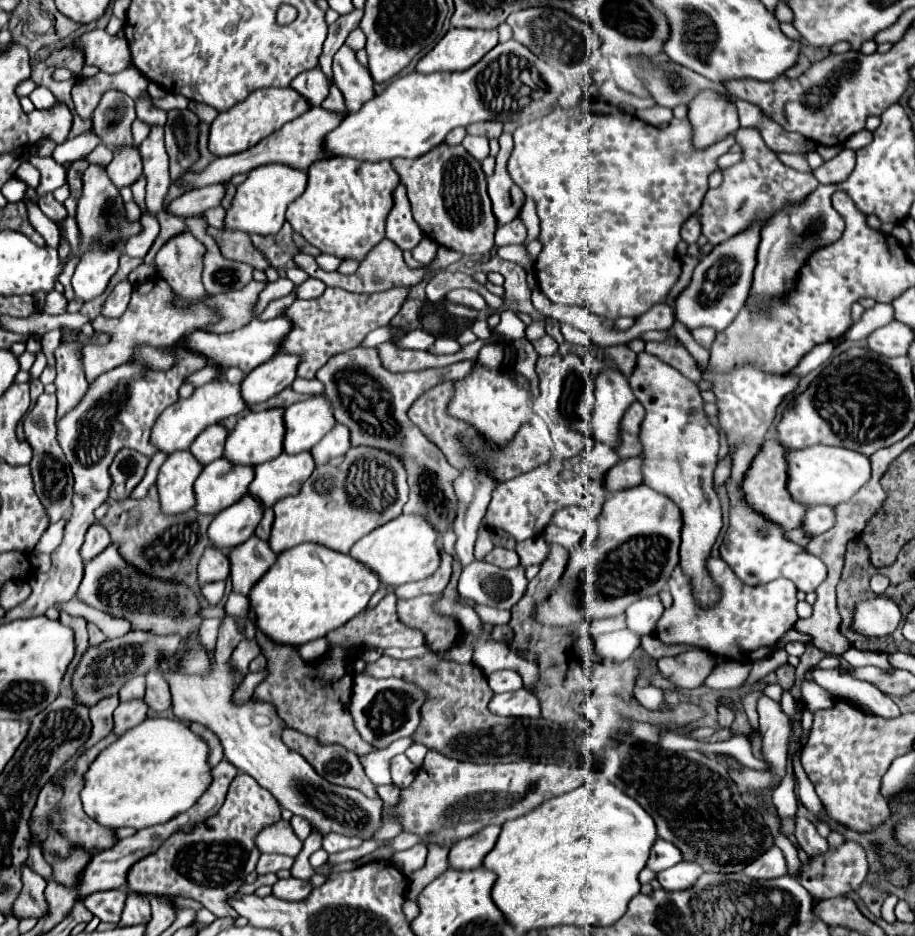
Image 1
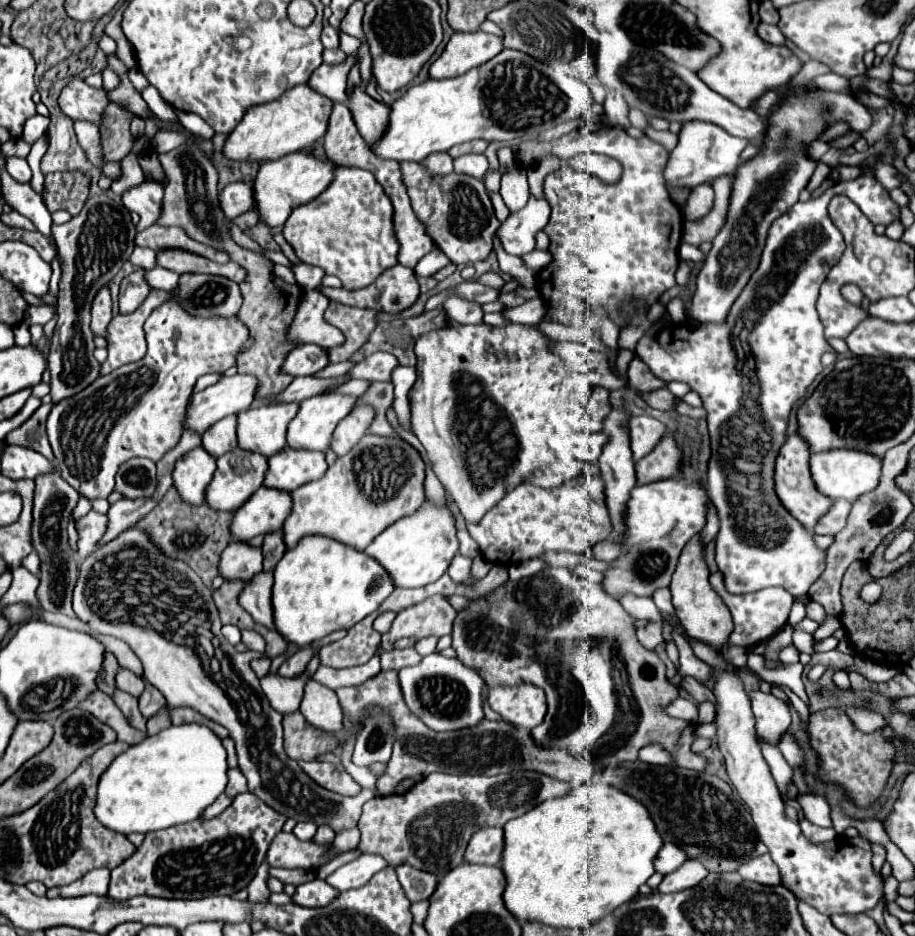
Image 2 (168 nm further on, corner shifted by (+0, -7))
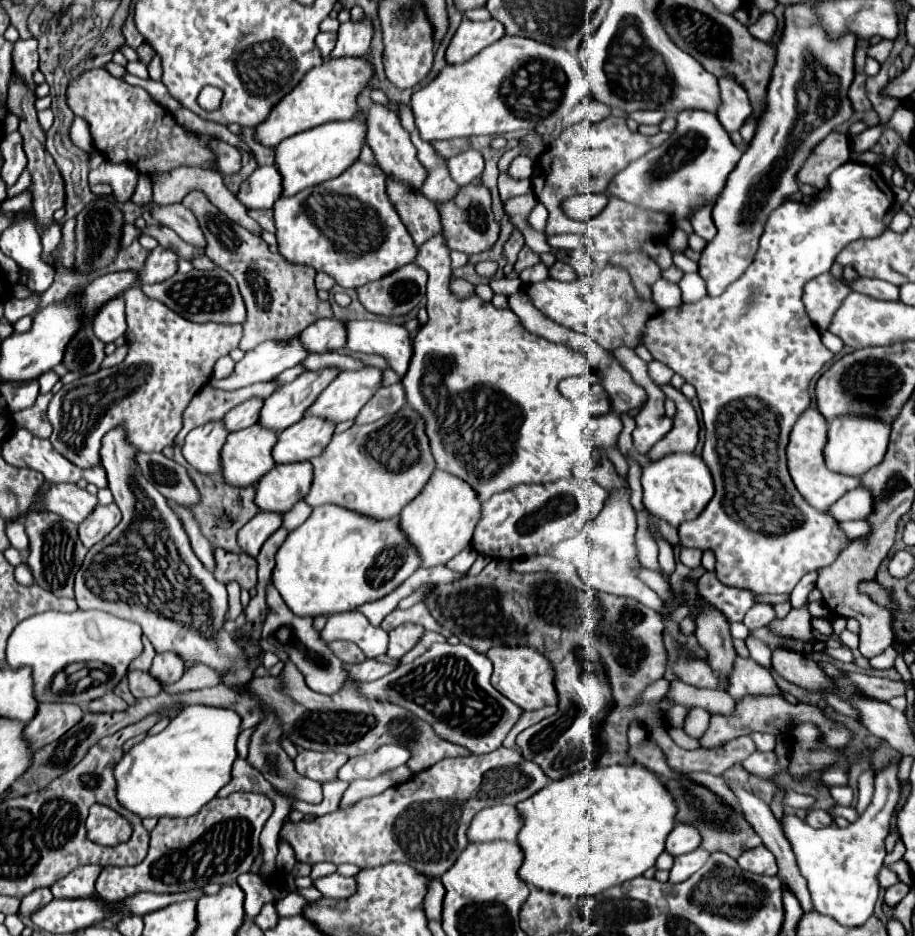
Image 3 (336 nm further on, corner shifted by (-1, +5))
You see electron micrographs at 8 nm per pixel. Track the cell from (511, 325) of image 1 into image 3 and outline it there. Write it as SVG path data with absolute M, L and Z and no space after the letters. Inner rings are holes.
M455 277L455 279L449 281L449 289L451 289L451 293L457 299L467 299L467 297L475 295L475 285L469 283L469 281L465 281L465 279L459 279L459 277Z

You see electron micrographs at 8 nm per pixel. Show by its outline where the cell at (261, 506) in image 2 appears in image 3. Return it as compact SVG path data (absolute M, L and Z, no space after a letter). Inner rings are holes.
M311 463L275 465L259 483L255 491L255 505L259 511L285 513L301 501L311 485Z

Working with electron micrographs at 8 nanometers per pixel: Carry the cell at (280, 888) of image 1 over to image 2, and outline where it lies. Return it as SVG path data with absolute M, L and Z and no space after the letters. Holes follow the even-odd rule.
M312 879L308 883L302 883L296 887L296 895L292 897L294 903L302 905L302 907L326 907L328 903L332 903L338 897L338 889L334 889L332 885L328 885L326 881L320 879Z

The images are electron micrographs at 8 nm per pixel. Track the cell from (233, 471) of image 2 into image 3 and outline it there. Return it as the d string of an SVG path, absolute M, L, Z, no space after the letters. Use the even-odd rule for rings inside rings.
M247 427L241 431L235 431L227 437L227 443L221 451L221 475L231 483L231 487L251 487L259 483L259 479L275 467L275 461L271 457L271 449L277 443L277 433L269 431L265 427Z

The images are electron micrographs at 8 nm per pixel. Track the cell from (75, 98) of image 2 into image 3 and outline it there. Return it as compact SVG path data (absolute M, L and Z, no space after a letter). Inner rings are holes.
M89 69L73 77L65 97L69 109L89 123L93 145L113 163L131 163L139 173L153 175L179 165L207 167L209 161L215 161L215 155L207 149L207 135L185 131L145 89L127 85L103 69Z

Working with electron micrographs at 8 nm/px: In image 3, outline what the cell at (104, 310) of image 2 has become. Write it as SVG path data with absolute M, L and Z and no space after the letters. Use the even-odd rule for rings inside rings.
M111 299L111 303L107 303L107 307L101 307L99 315L95 315L93 329L95 329L95 335L103 343L111 343L117 337L121 337L127 329L123 299Z

